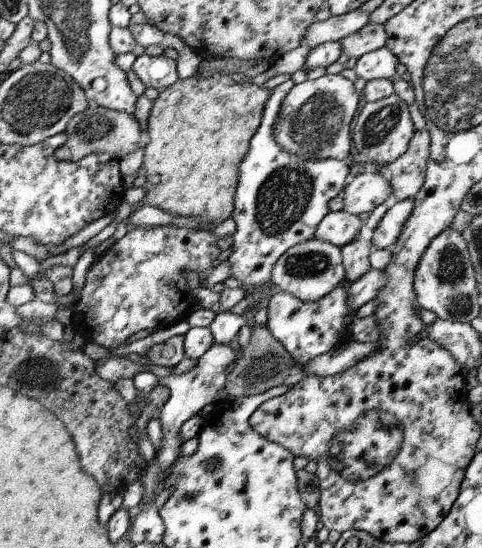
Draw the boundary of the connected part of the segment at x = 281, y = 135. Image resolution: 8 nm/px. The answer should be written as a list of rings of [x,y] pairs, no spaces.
[[[323,75],[320,78],[296,84],[285,96],[278,112],[277,120],[273,125],[273,134],[277,144],[283,151],[295,155],[304,161],[322,161],[325,159],[339,159],[350,161],[351,157],[351,120],[359,108],[361,96],[355,92],[353,81],[337,75]]]

